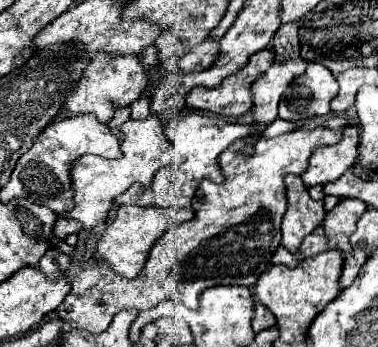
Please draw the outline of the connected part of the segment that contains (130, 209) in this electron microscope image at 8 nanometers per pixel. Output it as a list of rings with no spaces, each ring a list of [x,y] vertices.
[[[119,206],[117,210],[117,216],[115,220],[107,226],[105,234],[101,236],[101,240],[97,242],[97,250],[95,250],[95,256],[93,260],[97,264],[107,264],[111,266],[111,270],[115,274],[121,274],[123,278],[135,278],[145,260],[147,260],[147,254],[151,250],[151,246],[155,244],[155,240],[159,236],[163,236],[169,228],[173,226],[179,226],[187,220],[193,218],[193,208],[191,208],[191,214],[187,208],[141,208],[141,206]]]

